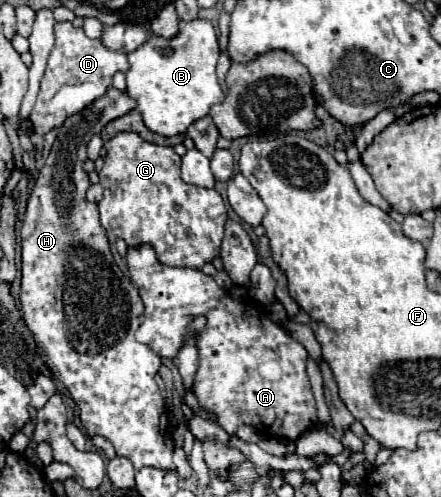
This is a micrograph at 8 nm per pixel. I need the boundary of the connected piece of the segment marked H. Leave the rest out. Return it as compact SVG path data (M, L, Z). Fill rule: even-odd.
M114 87L108 89L106 97L100 97L98 101L94 101L94 105L86 107L82 113L76 113L74 117L68 117L66 123L60 127L58 131L58 137L52 145L52 151L46 159L46 165L40 169L38 173L38 179L30 191L30 199L28 199L28 209L26 209L26 215L24 215L24 221L22 221L22 229L20 229L20 237L22 237L22 289L20 289L20 307L22 307L22 317L24 317L24 323L28 325L28 329L34 333L34 339L36 339L36 345L42 353L42 359L44 363L48 365L48 369L52 371L52 375L56 379L60 379L64 383L64 387L70 391L72 399L76 401L78 409L80 409L80 421L86 429L86 433L90 437L104 437L108 439L114 449L116 449L116 455L120 457L128 457L134 465L134 469L142 469L142 467L154 467L154 469L164 469L164 471L172 471L174 469L174 463L172 463L172 453L174 453L174 443L172 443L172 435L168 435L168 417L166 417L166 407L164 407L164 397L154 381L154 375L158 373L158 367L160 367L160 357L146 345L138 343L136 341L136 331L142 323L142 315L144 315L144 305L142 305L142 299L140 299L140 293L138 293L138 287L122 273L122 269L116 265L114 257L112 257L112 251L110 251L110 243L108 243L108 237L106 237L106 231L102 229L100 225L100 217L98 217L98 207L90 201L86 201L86 189L90 187L90 179L86 175L86 171L82 169L82 163L88 159L86 157L86 145L88 141L92 139L92 135L100 133L106 123L110 123L112 119L116 117L122 117L126 115L128 111L134 109L134 99L128 97L128 93L120 93L116 91Z

